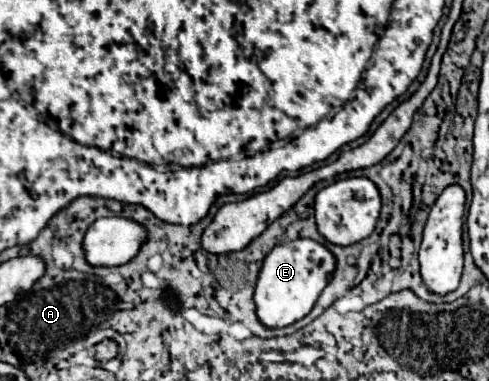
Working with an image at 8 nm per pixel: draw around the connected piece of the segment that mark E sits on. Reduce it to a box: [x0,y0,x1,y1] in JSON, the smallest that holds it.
[253,239,335,329]

